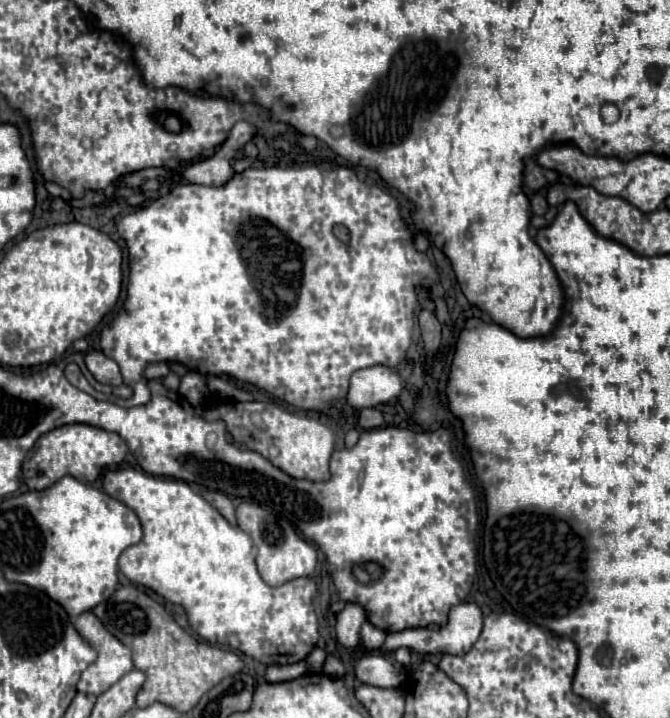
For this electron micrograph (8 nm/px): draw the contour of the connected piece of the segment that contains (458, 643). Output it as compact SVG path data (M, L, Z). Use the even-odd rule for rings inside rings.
M461 602L457 606L451 608L451 620L447 622L445 628L433 632L431 628L423 628L423 630L403 630L403 632L395 632L395 634L387 634L387 640L383 642L383 646L379 648L381 652L385 650L397 650L401 646L411 648L419 654L435 654L435 652L447 652L447 654L465 654L479 638L483 628L483 614L481 608L475 602Z

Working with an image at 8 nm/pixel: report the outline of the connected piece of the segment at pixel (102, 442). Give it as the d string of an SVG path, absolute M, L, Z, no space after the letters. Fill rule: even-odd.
M69 424L55 428L39 438L31 456L27 456L23 462L23 478L31 490L45 490L67 474L81 482L95 482L107 466L123 462L125 454L127 444L119 434L89 424Z

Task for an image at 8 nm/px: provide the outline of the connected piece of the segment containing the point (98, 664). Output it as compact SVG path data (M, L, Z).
M83 612L77 620L75 620L75 628L79 630L79 634L97 650L97 660L81 674L81 680L77 684L79 692L87 692L87 694L95 694L99 696L101 692L105 692L109 686L113 686L123 674L127 674L133 668L133 660L131 660L131 650L121 644L113 634L109 634L105 630L105 626L99 622L99 618L95 618L93 612Z

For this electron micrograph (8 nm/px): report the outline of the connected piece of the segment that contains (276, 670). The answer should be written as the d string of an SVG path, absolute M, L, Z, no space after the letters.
M297 662L297 664L287 664L287 666L269 666L265 672L267 682L285 682L285 680L293 680L299 678L301 674L307 672L307 664L305 662Z

